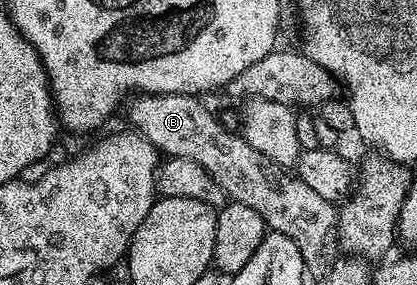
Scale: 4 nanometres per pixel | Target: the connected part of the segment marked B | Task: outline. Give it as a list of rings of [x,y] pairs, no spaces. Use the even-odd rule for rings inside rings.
[[[141,94],[128,103],[129,122],[134,131],[139,132],[162,155],[169,158],[188,158],[205,167],[210,175],[217,177],[217,182],[230,195],[232,201],[247,204],[247,208],[255,208],[259,216],[263,216],[266,227],[276,234],[283,234],[297,242],[301,255],[306,263],[313,261],[325,250],[325,245],[334,241],[337,233],[338,207],[334,203],[323,200],[315,188],[311,188],[296,173],[286,167],[272,162],[263,152],[257,152],[247,144],[240,133],[232,134],[217,123],[217,118],[201,103],[200,97],[191,94]]]

